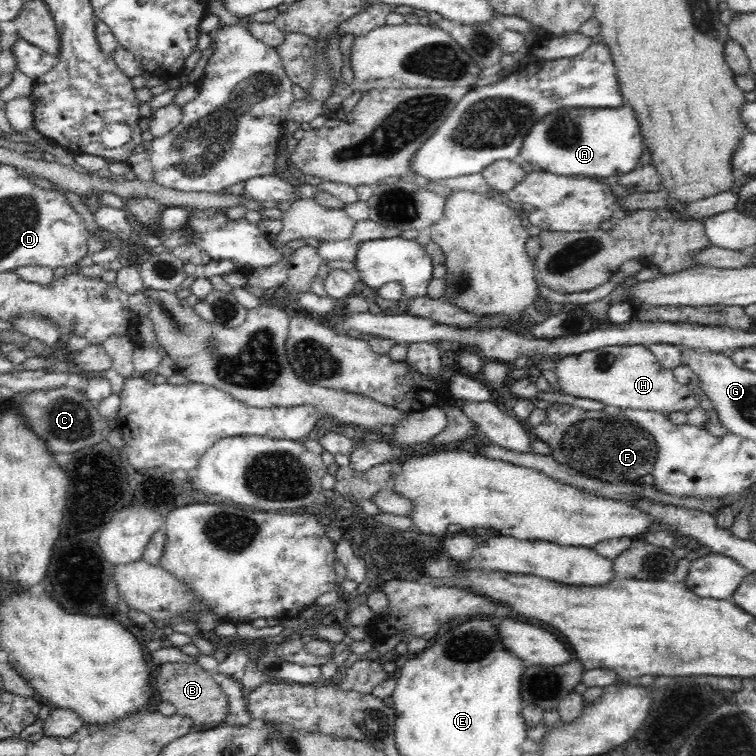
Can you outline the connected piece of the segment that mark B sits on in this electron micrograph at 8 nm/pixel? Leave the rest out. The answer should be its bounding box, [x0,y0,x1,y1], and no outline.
[155,661,229,731]

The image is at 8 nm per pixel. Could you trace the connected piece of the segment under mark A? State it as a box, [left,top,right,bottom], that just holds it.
[519,105,644,178]

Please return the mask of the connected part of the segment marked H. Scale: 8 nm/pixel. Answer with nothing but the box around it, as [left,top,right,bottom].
[555,345,700,414]

